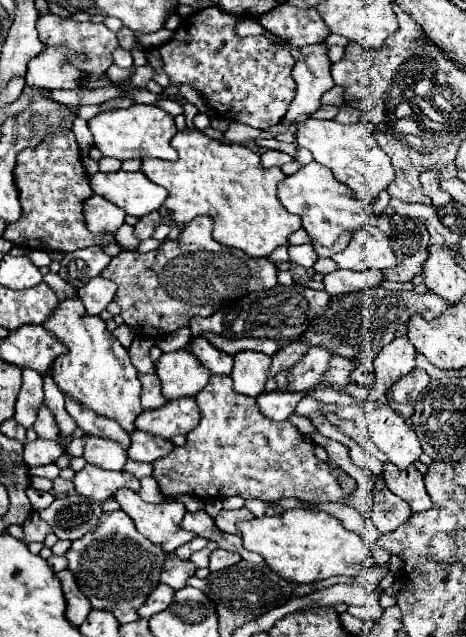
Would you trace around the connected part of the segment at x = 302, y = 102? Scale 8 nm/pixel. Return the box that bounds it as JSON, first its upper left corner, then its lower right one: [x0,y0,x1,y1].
[284,45,334,125]

